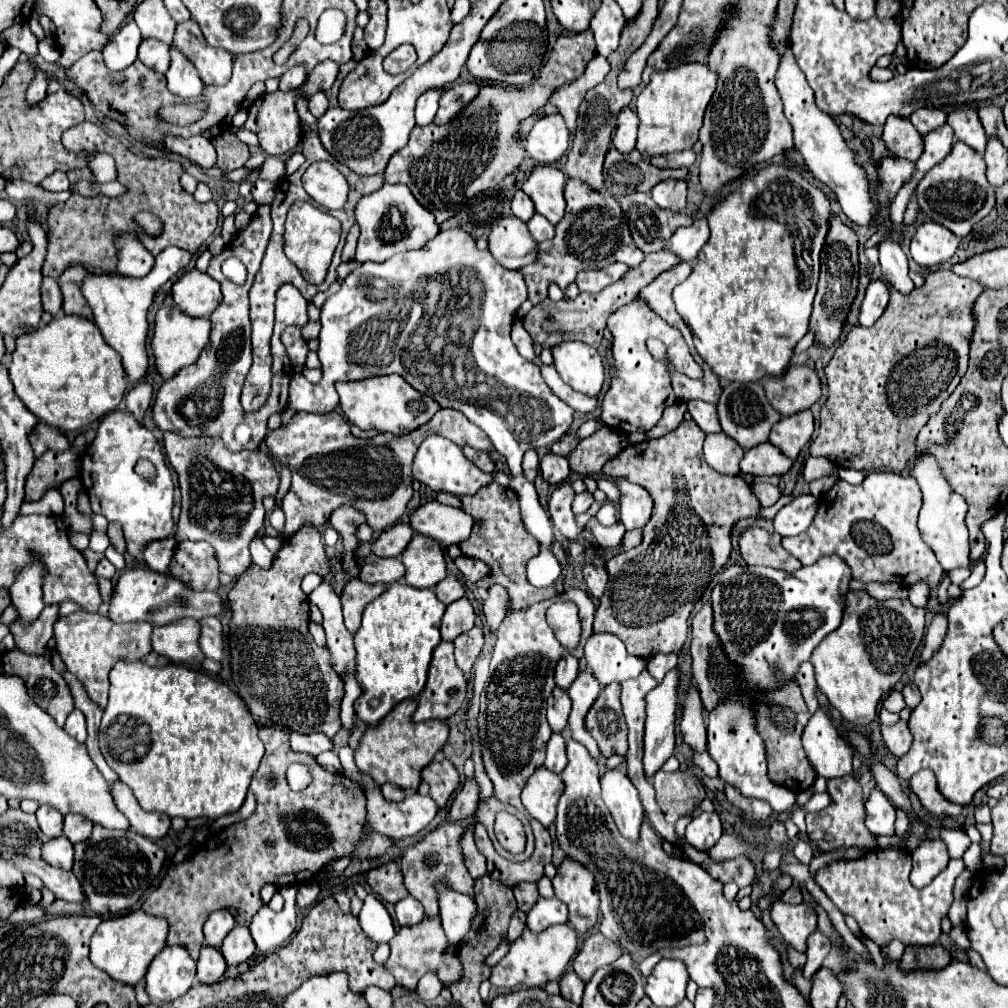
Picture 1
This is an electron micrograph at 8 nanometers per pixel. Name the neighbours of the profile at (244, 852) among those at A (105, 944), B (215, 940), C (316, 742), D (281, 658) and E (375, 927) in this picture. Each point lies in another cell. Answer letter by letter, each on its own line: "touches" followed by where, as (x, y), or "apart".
A: touches (160, 917)
B: touches (207, 919)
C: touches (296, 752)
D: touches (276, 726)
E: apart

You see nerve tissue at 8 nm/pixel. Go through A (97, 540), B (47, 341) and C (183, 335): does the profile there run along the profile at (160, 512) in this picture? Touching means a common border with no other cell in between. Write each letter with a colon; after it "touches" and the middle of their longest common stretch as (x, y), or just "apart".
A: touches (102, 515)
B: touches (109, 412)
C: apart

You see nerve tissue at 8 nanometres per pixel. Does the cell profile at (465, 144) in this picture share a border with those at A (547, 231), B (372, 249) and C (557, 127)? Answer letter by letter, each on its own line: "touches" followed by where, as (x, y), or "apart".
A: apart
B: touches (415, 199)
C: touches (524, 150)

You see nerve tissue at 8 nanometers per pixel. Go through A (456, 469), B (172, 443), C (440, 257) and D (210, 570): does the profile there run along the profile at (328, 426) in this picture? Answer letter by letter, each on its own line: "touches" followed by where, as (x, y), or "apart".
A: touches (425, 438)
B: touches (269, 454)
C: touches (472, 423)
D: apart

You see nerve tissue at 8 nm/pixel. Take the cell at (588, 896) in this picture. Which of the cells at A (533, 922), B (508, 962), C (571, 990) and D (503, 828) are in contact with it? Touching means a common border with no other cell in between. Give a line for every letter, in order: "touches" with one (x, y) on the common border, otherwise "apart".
A: touches (566, 906)
B: touches (572, 927)
C: apart
D: apart

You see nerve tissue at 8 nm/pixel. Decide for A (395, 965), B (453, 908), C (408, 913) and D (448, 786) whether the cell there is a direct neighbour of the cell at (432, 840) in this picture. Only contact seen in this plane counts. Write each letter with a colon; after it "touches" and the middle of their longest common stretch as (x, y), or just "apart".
A: touches (431, 917)
B: touches (448, 887)
C: touches (419, 902)
D: apart

